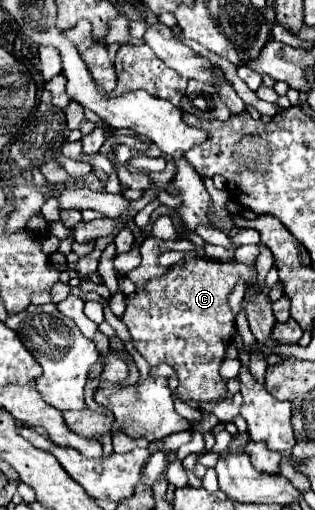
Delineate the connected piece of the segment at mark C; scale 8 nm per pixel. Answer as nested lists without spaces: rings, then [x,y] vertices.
[[[190,258],[172,266],[164,276],[152,278],[142,290],[136,290],[132,300],[126,300],[126,312],[122,322],[126,324],[134,348],[146,358],[150,366],[170,364],[180,380],[178,394],[182,400],[192,402],[212,402],[212,396],[226,396],[226,380],[220,376],[220,364],[226,358],[226,348],[234,336],[234,312],[228,304],[230,292],[236,288],[238,280],[250,284],[256,280],[256,268],[252,264],[238,262],[216,262],[210,258]]]

